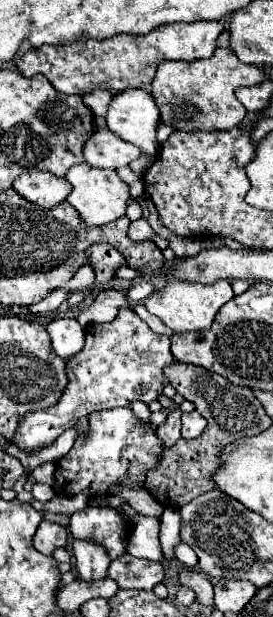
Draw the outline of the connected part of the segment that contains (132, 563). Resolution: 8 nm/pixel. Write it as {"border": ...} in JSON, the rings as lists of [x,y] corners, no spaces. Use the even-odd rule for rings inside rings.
{"border":[[[128,552],[112,560],[108,568],[112,578],[122,590],[152,590],[164,578],[164,566],[160,562],[142,560]]]}

